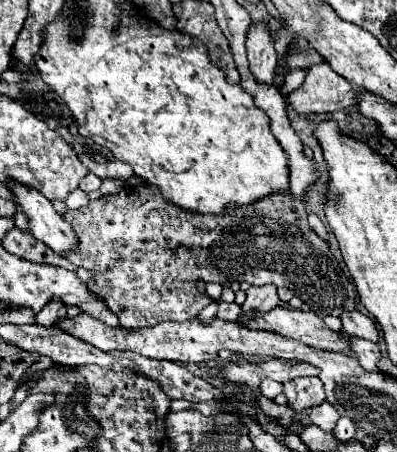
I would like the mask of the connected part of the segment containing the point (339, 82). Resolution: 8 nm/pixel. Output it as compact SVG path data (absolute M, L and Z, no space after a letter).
M321 62L313 66L305 82L289 94L289 102L303 116L335 112L357 106L357 92L347 80L331 70L327 62Z

